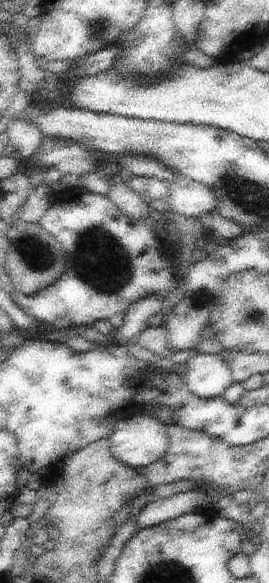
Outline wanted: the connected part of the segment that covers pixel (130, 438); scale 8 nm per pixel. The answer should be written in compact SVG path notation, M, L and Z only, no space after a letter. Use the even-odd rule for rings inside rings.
M138 413L118 420L109 445L112 455L128 467L148 467L169 448L167 425L156 416Z

